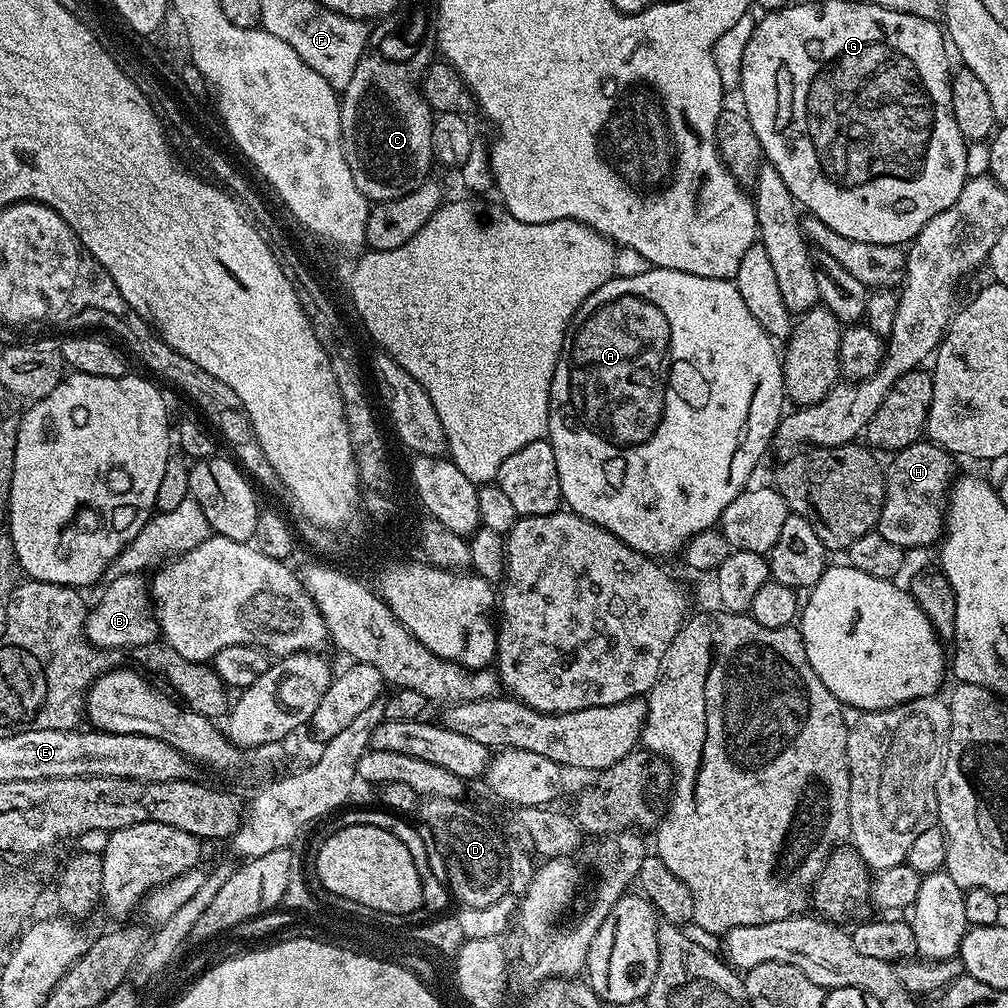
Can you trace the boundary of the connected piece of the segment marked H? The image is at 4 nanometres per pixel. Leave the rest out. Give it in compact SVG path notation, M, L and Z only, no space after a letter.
M927 438L900 449L886 464L884 501L875 531L894 542L894 546L911 550L935 545L946 531L946 501L953 483L954 457L945 448L939 448Z

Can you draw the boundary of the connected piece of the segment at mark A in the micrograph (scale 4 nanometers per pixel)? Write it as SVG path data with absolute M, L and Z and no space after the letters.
M655 266L637 277L616 276L607 280L576 311L550 386L546 439L554 450L554 462L558 462L558 486L563 503L582 518L610 530L610 534L626 542L626 546L653 558L668 556L671 552L679 553L691 536L717 527L726 506L730 506L730 502L734 502L734 498L749 487L748 479L756 463L763 458L768 443L773 443L776 427L786 412L784 365L776 347L777 341L762 330L762 326L758 326L758 318L750 314L732 280L702 278L689 272Z

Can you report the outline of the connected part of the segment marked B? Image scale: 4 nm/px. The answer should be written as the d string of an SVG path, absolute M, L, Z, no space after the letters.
M135 572L134 574L122 574L121 576L111 577L107 582L108 585L104 588L104 593L100 596L100 601L97 602L96 605L91 605L88 608L88 616L84 619L84 636L86 637L89 644L92 645L93 648L114 648L117 650L123 650L123 648L137 648L137 650L143 650L148 647L150 644L157 643L158 640L158 620L155 615L152 616L148 613L148 592L150 596L150 588L144 585L145 577L141 575L141 573Z

